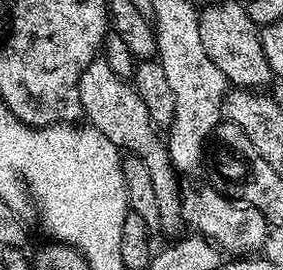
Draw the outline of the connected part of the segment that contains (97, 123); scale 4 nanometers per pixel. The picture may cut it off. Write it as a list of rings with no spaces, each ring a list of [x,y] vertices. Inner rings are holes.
[[[102,56],[95,58],[80,76],[78,85],[80,104],[85,121],[94,129],[100,131],[112,144],[116,144],[123,151],[133,157],[144,160],[148,172],[152,176],[152,184],[156,191],[156,204],[160,208],[158,226],[166,234],[177,235],[178,229],[183,229],[182,194],[178,190],[179,175],[170,162],[170,153],[166,150],[166,143],[160,137],[159,131],[152,125],[148,116],[148,108],[144,108],[144,100],[134,91],[133,85],[127,79],[112,72]],[[158,133],[158,134],[157,134]]]

